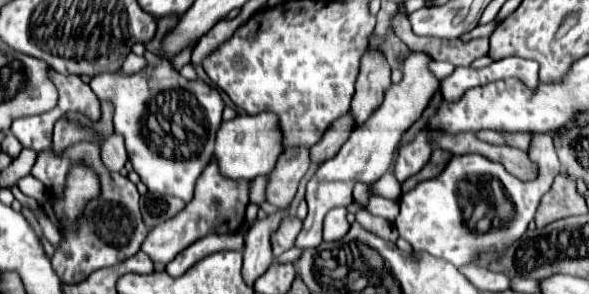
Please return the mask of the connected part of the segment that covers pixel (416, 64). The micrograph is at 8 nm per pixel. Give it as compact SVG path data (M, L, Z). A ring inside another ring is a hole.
M412 52L402 64L402 80L398 84L390 84L390 88L384 92L382 104L372 112L372 116L364 124L352 130L350 138L342 144L338 154L320 164L306 188L308 216L294 242L296 248L316 248L322 242L322 220L326 212L336 206L348 206L352 202L352 190L356 182L374 184L384 172L388 172L394 158L394 150L404 130L410 128L422 116L432 94L440 88L440 80L428 70L430 62L430 54Z

